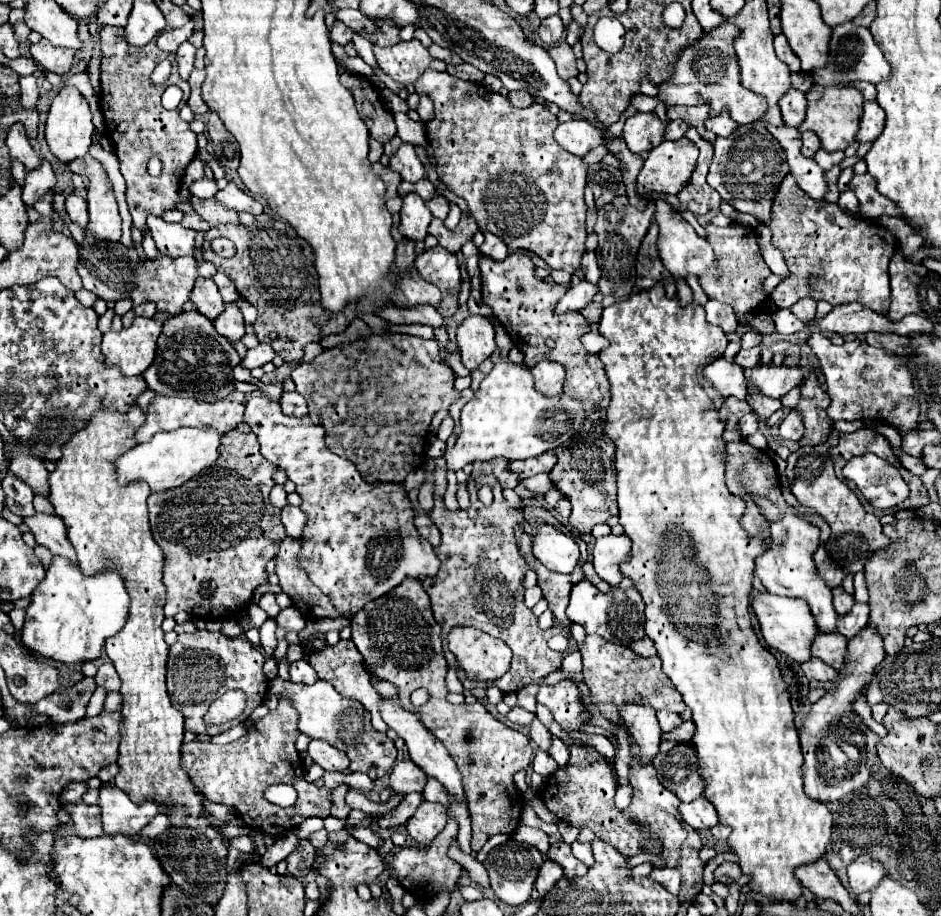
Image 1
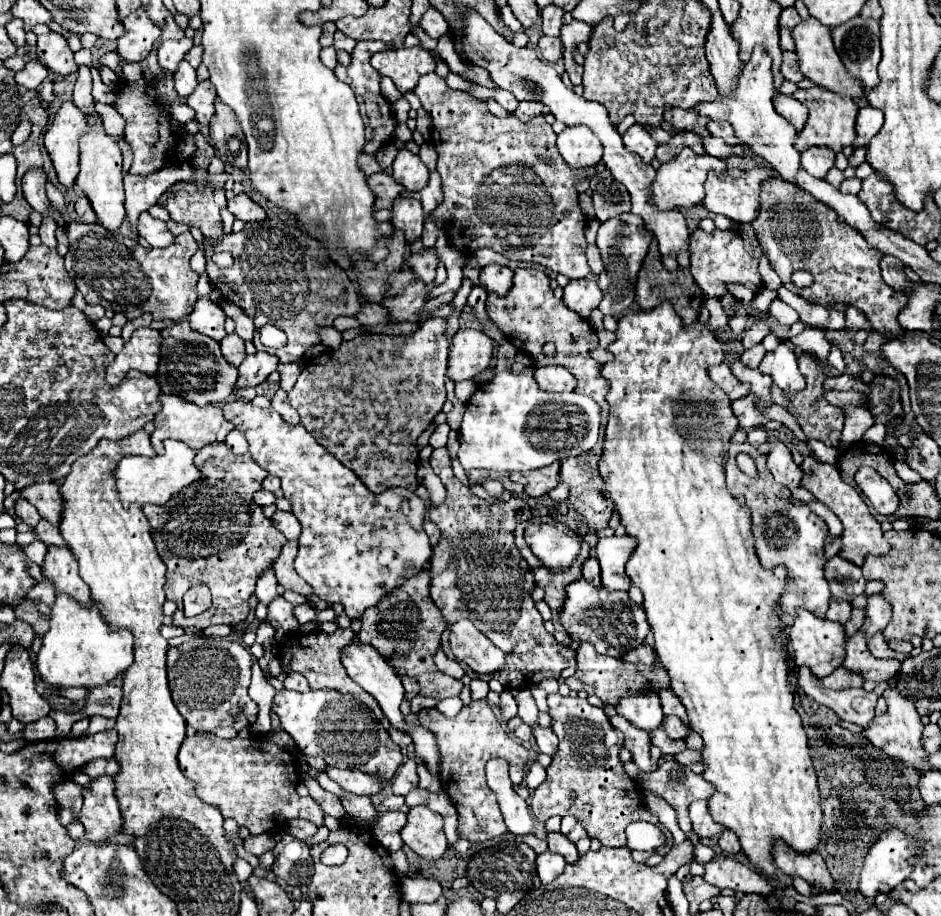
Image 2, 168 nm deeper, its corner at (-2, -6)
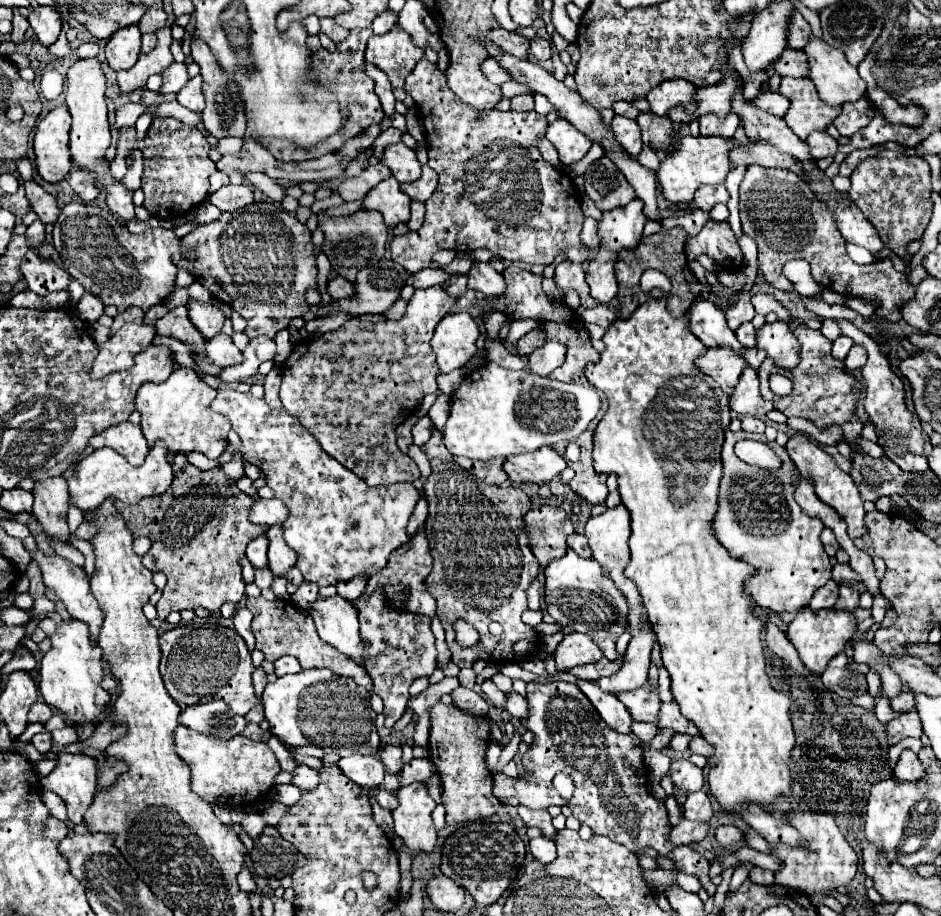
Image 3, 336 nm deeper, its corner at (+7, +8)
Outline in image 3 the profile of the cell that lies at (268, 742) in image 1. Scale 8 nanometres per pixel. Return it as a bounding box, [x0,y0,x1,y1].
[174,726,280,808]

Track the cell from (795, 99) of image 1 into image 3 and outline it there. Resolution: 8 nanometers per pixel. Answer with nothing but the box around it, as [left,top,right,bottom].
[752,90,790,118]

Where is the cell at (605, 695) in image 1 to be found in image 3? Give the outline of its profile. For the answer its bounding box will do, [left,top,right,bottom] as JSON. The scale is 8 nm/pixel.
[554,632,602,672]

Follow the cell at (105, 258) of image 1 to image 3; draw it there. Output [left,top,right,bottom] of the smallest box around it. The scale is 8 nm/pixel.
[54,202,180,312]

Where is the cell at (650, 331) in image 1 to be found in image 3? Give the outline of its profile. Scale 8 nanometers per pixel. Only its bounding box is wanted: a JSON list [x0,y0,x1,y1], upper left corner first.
[586,298,794,810]

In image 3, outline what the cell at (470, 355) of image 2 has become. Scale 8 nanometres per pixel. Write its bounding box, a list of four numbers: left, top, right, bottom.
[432,312,478,374]

